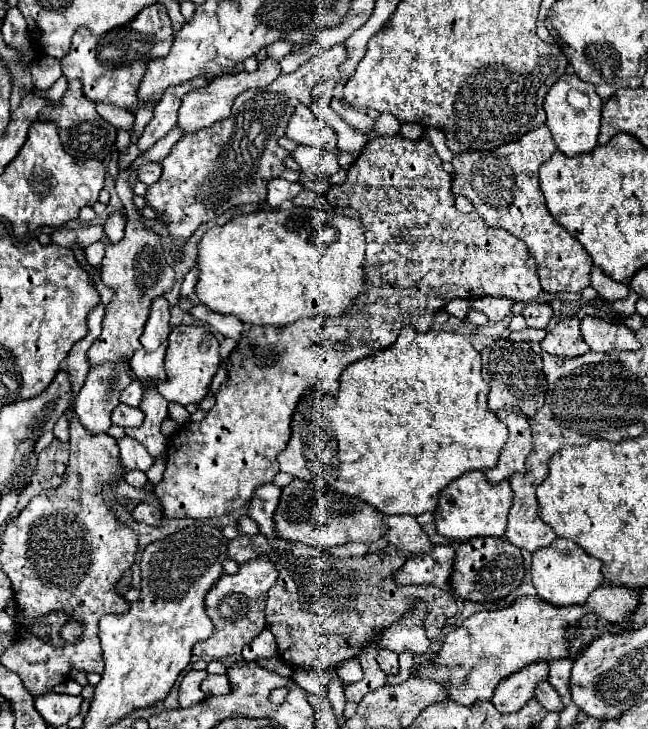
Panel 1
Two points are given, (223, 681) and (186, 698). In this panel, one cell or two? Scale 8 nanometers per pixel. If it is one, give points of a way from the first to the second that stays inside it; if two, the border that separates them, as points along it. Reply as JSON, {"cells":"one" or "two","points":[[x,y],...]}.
{"cells":"two","points":[[206,697],[205,694],[202,693],[200,685],[203,683],[203,680],[208,675]]}

